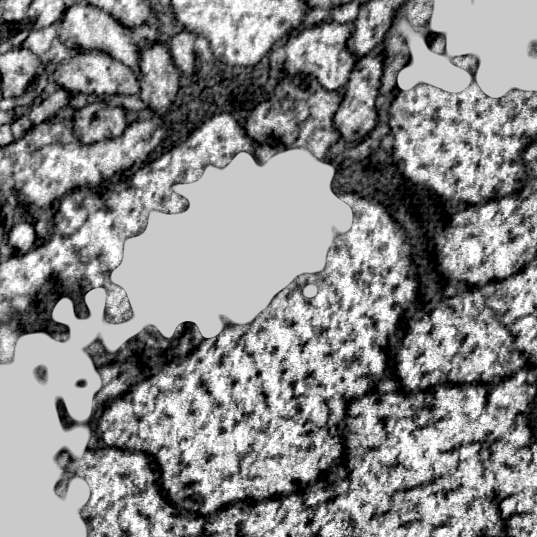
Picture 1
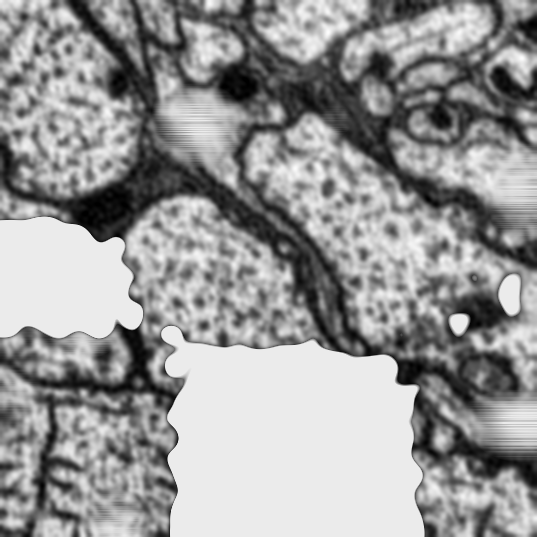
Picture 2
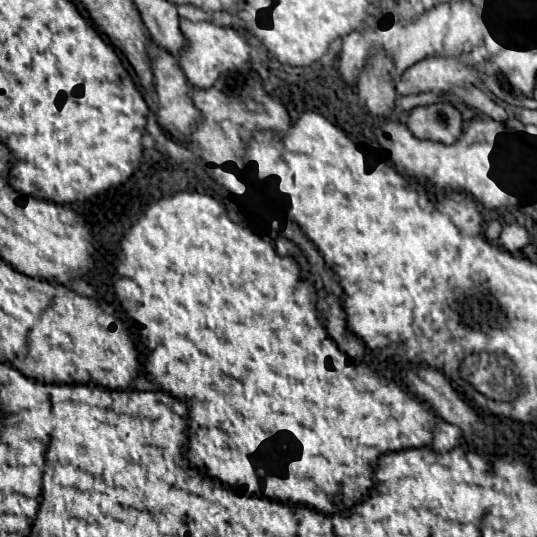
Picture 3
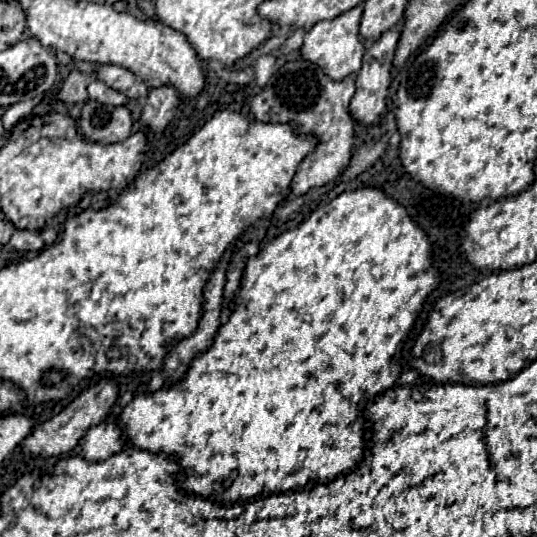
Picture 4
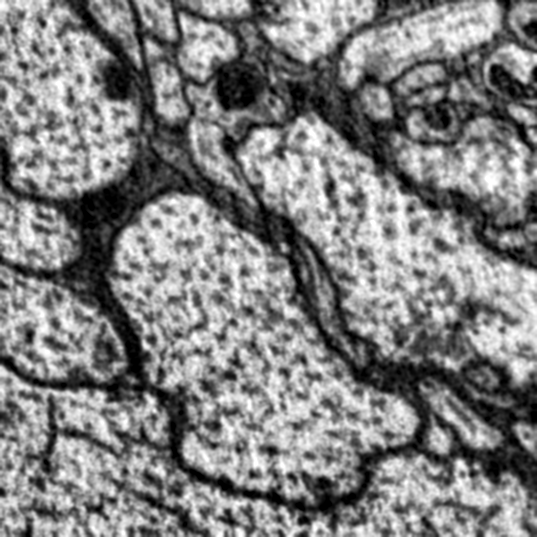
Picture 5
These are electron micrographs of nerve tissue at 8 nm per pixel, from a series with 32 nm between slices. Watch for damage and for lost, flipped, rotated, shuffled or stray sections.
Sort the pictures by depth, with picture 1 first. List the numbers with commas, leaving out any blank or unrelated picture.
1, 3, 2, 5, 4

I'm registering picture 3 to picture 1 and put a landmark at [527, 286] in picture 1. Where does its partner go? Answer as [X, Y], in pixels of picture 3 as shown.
[9, 286]

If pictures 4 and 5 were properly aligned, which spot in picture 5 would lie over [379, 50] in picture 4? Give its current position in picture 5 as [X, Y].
[157, 50]

